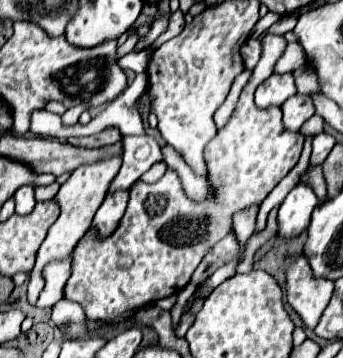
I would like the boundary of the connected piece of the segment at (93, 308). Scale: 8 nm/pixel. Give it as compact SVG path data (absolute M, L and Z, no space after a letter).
M269 33L263 37L263 45L265 53L251 71L251 79L243 87L233 117L217 131L203 153L213 197L203 203L191 201L181 187L179 175L167 167L157 183L147 185L137 181L131 187L127 211L119 229L109 239L97 241L87 233L79 241L73 253L73 273L65 285L65 297L77 301L89 319L115 319L129 309L179 293L213 245L233 231L233 215L261 205L273 187L297 165L305 141L301 133L283 127L279 107L259 109L253 101L255 89L273 75L273 67L285 51L287 41Z

